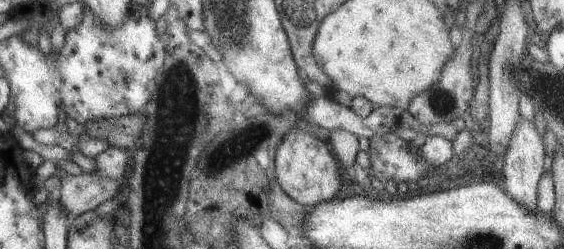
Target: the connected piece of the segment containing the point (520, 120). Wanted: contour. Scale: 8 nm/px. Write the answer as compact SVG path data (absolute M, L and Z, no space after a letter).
M518 112L517 124L510 134L509 146L503 153L501 169L504 180L502 190L516 200L520 206L524 206L529 212L536 213L536 188L539 177L542 175L542 160L544 159L544 149L542 148L542 136L536 132L533 122Z

